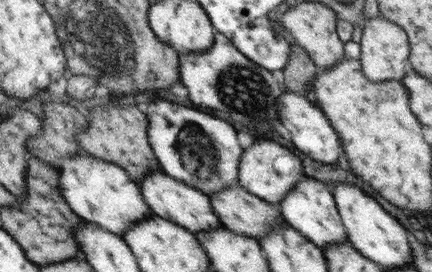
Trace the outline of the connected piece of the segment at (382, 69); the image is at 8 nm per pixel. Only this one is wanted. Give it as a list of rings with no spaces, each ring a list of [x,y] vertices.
[[[384,17],[368,18],[363,25],[361,40],[360,65],[364,75],[373,82],[398,80],[402,81],[404,74],[412,70],[409,60],[410,46],[407,33],[392,21]]]

